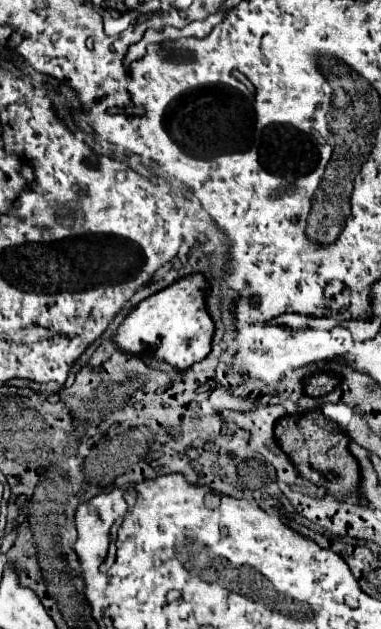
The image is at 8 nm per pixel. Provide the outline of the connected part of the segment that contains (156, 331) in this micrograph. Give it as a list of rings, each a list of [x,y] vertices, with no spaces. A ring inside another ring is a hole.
[[[193,273],[147,297],[131,315],[127,315],[113,341],[127,353],[139,355],[141,349],[151,349],[159,359],[171,363],[173,367],[179,367],[181,371],[191,367],[211,353],[211,341],[215,335],[215,325],[205,305],[207,287],[207,279],[201,273]],[[145,341],[149,341],[149,345]]]

